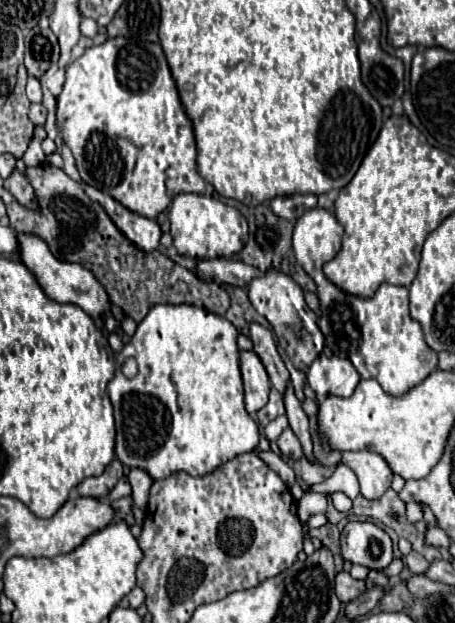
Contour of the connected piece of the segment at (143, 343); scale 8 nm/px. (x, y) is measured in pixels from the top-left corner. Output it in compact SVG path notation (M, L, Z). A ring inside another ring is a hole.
M159 304L149 310L131 342L125 344L117 356L117 368L121 368L125 358L135 356L139 374L135 378L125 378L121 370L117 370L107 386L117 424L115 452L125 466L143 468L153 480L167 478L179 470L185 470L191 476L203 476L215 470L219 462L257 448L259 428L243 404L237 336L239 332L229 320L191 304Z

